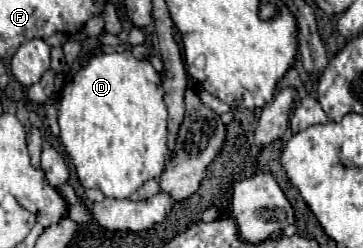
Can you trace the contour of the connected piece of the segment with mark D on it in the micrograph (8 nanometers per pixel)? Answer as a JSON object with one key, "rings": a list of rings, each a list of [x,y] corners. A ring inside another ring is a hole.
{"rings":[[[130,50],[94,56],[64,84],[56,98],[56,118],[60,126],[60,142],[76,166],[84,188],[98,188],[108,198],[130,198],[146,180],[162,174],[168,150],[168,108],[164,104],[162,78],[148,60],[136,58]]]}

